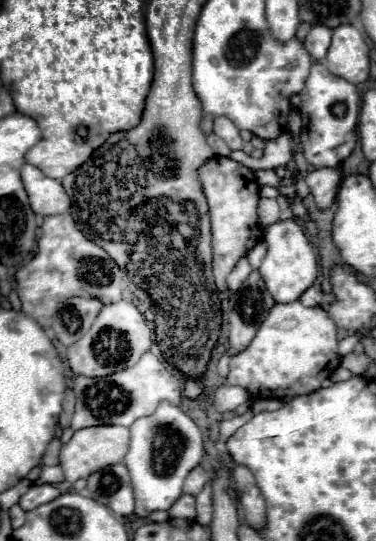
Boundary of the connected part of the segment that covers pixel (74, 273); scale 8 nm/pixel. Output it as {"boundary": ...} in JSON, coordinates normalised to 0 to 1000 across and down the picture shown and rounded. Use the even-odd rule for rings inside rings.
{"boundary":[[[191,383],[170,397],[117,405],[112,438],[101,445],[101,471],[43,501],[43,538],[59,556],[59,575],[112,604],[138,601],[133,590],[149,575],[149,564],[176,556],[181,549],[223,545],[255,549],[271,560],[303,560],[324,553],[335,523],[330,501],[309,490],[309,482],[266,453],[250,453],[250,445],[239,445],[213,423],[202,423],[189,386]]]}

